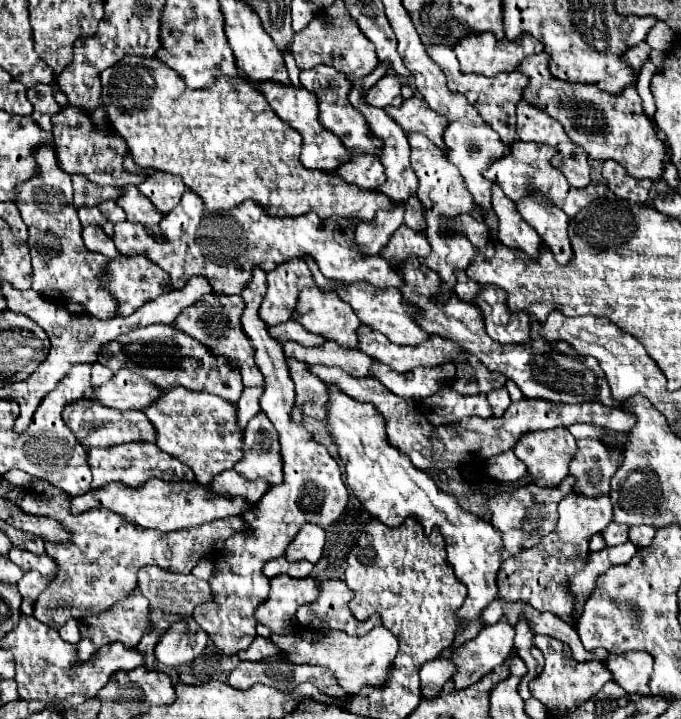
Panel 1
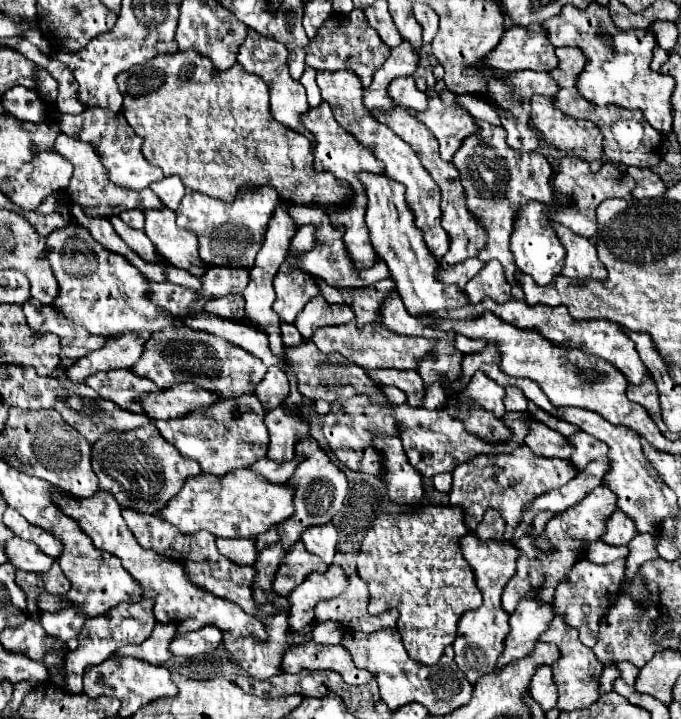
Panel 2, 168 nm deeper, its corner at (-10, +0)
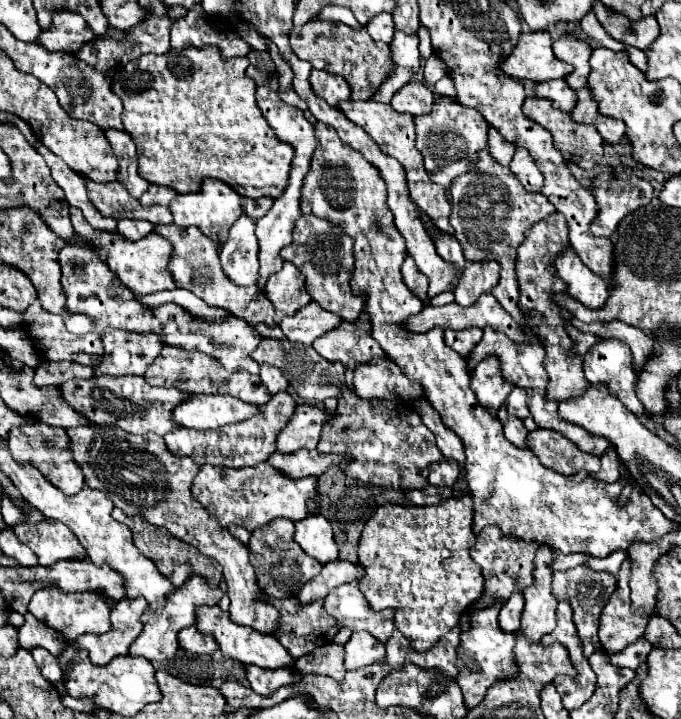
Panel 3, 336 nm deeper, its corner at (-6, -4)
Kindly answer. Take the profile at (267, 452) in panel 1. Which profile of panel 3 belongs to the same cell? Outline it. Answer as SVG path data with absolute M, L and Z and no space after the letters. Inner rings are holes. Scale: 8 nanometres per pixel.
M300 404L292 412L286 426L276 436L276 450L290 454L300 448L314 450L320 440L322 424L328 420L328 412L310 404Z

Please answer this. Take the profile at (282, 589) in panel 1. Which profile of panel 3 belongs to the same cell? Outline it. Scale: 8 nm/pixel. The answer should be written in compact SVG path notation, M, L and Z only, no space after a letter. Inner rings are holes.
M334 560L330 564L324 564L322 572L314 580L308 580L304 584L304 588L298 592L296 598L300 600L302 606L306 606L306 604L310 604L314 600L326 598L330 594L330 590L334 590L336 586L360 580L362 576L364 576L364 572L362 572L360 564Z

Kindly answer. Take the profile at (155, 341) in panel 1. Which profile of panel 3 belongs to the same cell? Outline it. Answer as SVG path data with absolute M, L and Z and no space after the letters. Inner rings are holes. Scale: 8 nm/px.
M166 344L162 352L156 356L154 364L150 364L150 368L144 374L144 380L150 386L178 388L188 394L230 394L256 406L266 404L266 400L270 400L270 394L266 394L266 388L260 382L260 376L250 374L246 370L228 372L222 364L218 364L218 360L214 360L214 356L206 356L202 352L190 352L170 344Z

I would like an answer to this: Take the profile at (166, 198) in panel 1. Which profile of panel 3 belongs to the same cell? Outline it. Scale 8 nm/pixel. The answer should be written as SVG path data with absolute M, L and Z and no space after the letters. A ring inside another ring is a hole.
M152 184L152 186L148 188L148 192L140 198L140 204L144 204L144 206L154 206L154 204L168 206L168 204L170 204L170 200L172 200L174 196L176 196L176 192L174 192L172 188Z

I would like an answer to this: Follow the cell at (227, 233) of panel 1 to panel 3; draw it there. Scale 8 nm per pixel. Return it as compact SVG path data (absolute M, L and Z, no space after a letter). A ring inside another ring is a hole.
M206 180L206 184L202 184L202 192L198 192L198 194L178 194L170 202L170 212L174 216L174 224L176 226L180 226L180 228L196 226L210 240L214 240L218 244L226 244L228 230L232 228L232 224L240 216L248 216L252 220L262 218L262 214L266 214L268 208L270 208L270 200L272 198L268 198L268 196L262 196L262 198L246 198L246 196L240 196L234 188L230 188L228 184L224 184L220 180Z

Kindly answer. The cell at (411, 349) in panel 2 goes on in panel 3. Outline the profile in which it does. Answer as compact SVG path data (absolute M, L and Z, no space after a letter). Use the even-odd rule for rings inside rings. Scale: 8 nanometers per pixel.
M344 322L326 336L314 340L312 346L320 356L326 356L326 360L340 360L348 370L356 370L360 364L386 356L366 324Z

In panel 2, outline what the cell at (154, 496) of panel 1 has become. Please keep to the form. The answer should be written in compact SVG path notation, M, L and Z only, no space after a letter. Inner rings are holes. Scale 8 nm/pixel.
M250 468L232 470L226 476L200 474L188 478L178 492L162 510L160 518L174 524L182 532L206 530L222 538L240 538L240 536L258 536L270 526L288 520L294 514L294 488L290 482L272 484L264 476Z

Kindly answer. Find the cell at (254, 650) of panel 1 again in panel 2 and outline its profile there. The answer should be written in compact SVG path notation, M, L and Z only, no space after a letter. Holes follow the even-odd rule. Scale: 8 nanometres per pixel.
M306 642L300 646L292 646L282 660L284 672L300 672L300 670L334 670L338 672L346 684L360 686L370 682L372 674L366 670L358 670L350 658L350 652L344 646L326 646L316 642Z

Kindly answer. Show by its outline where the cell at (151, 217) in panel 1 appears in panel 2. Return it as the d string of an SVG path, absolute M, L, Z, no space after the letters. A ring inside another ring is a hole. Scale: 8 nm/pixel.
M148 210L146 212L146 236L156 246L158 254L172 266L188 270L194 276L202 276L208 268L202 268L198 254L198 236L194 232L178 228L176 214L172 210Z

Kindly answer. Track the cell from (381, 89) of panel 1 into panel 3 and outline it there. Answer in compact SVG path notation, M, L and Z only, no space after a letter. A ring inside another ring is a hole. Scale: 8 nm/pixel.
M410 82L410 84L402 86L392 96L390 104L398 112L406 112L406 114L418 116L418 114L430 112L432 100L434 100L434 92L426 84L422 84L422 82Z

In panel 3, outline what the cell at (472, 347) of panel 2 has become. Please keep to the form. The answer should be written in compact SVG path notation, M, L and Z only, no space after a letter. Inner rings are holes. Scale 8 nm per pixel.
M468 328L468 330L446 330L444 332L444 340L450 348L454 348L463 358L467 357L482 340L482 330L478 328Z

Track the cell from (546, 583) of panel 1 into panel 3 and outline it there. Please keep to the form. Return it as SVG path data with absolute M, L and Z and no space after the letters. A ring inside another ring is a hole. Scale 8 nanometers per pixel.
M514 590L512 596L506 600L506 604L500 608L500 614L498 614L500 628L506 632L518 630L520 612L522 612L522 590Z

